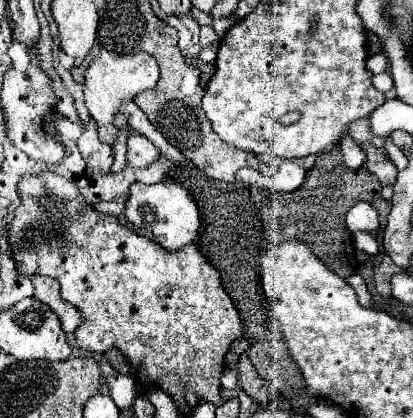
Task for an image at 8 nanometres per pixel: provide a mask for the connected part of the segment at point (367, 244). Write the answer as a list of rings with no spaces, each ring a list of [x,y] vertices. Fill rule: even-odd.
[[[357,232],[353,235],[354,247],[359,251],[365,251],[367,255],[375,255],[378,252],[376,236],[367,232]]]

